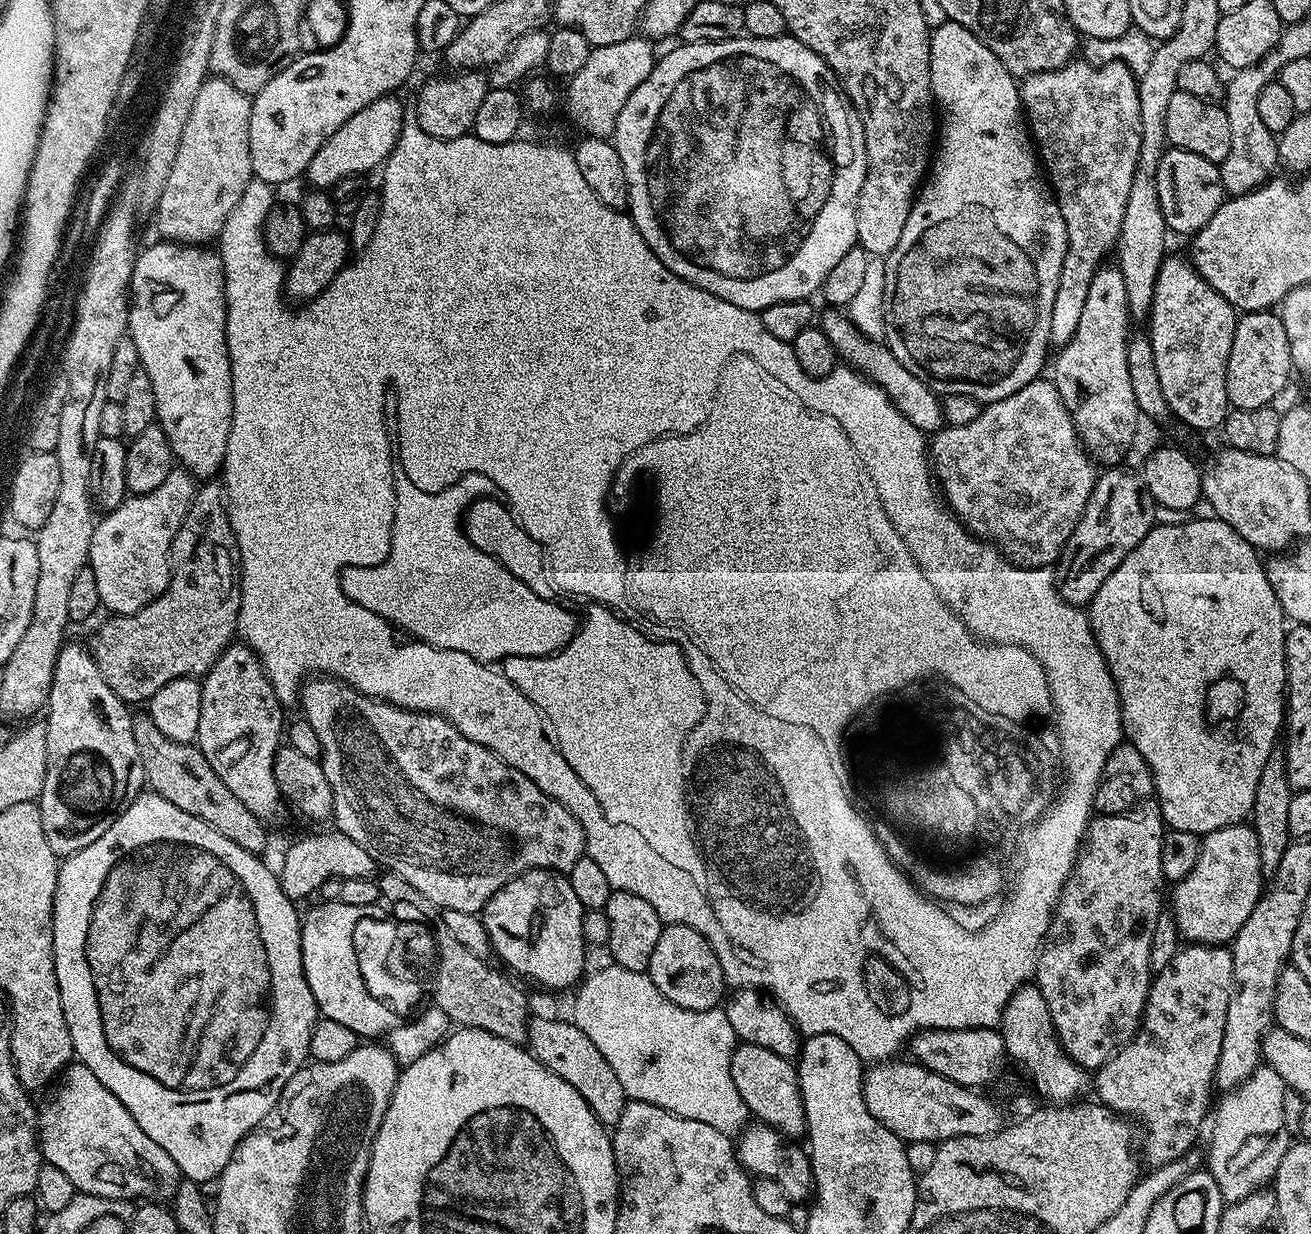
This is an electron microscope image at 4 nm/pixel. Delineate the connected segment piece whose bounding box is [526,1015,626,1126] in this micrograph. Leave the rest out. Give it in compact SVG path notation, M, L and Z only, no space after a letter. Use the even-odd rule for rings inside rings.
M533 1015L528 1021L527 1047L542 1066L546 1066L558 1078L570 1082L582 1098L594 1110L594 1114L599 1118L600 1123L605 1126L615 1126L618 1118L622 1118L622 1110L626 1103L626 1097L622 1090L622 1082L614 1074L610 1062L602 1058L598 1051L598 1046L578 1030L578 1026L571 1019L551 1020L548 1016Z

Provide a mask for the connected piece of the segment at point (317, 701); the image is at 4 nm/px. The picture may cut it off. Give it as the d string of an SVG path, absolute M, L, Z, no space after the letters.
M335 678L312 679L309 679L301 687L298 704L299 707L304 707L303 719L308 720L310 726L314 726L314 734L318 734L319 762L322 770L326 772L327 781L330 782L330 790L334 790L332 820L335 827L342 834L346 834L346 838L354 838L354 842L358 842L358 846L362 846L362 850L366 850L373 856L377 865L384 867L385 864L389 873L403 878L405 885L413 892L420 893L427 903L429 900L430 903L437 904L437 909L440 910L458 910L459 912L476 914L483 909L484 903L495 892L502 890L502 886L506 886L506 882L510 882L515 876L521 876L523 872L529 872L535 868L548 868L552 872L567 874L574 866L574 862L578 862L578 858L582 858L586 854L582 826L578 822L578 818L574 818L574 814L570 814L570 810L566 810L566 806L562 806L558 802L554 802L554 798L542 794L542 790L538 790L538 786L534 786L534 782L530 782L530 778L526 778L526 774L522 774L518 770L514 770L514 766L502 762L502 758L498 758L498 754L486 750L486 746L478 746L478 742L470 742L470 738L466 738L466 734L462 734L448 720L443 720L441 716L435 716L429 712L415 712L409 708L399 708L393 704L387 704L385 700L375 700L373 696L355 692L343 680Z

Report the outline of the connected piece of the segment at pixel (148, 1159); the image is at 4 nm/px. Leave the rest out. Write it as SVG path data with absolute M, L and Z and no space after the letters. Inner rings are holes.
M79 1062L71 1063L61 1073L58 1084L53 1085L46 1095L46 1103L39 1105L37 1119L41 1157L45 1163L62 1170L62 1174L74 1183L79 1193L129 1202L145 1200L165 1203L175 1197L182 1179L177 1163L162 1146L146 1136L133 1115L122 1102L118 1102L114 1094L110 1094L110 1090L102 1086L98 1078L94 1078L94 1072L89 1067Z

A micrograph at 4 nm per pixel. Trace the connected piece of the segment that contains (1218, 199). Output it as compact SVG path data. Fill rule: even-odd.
M1169 147L1162 158L1162 166L1158 166L1158 202L1162 202L1164 223L1168 225L1169 233L1191 237L1202 230L1214 214L1218 214L1225 199L1219 164L1210 162L1210 158L1202 158L1202 154L1190 154L1190 150Z

